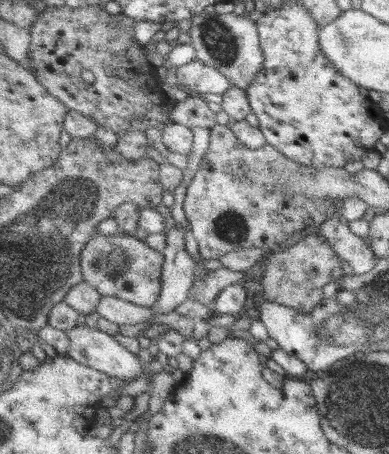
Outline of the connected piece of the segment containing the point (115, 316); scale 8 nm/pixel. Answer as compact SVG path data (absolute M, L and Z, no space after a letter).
M104 296L98 313L109 321L121 324L143 324L156 316L153 307L135 305L115 296Z

